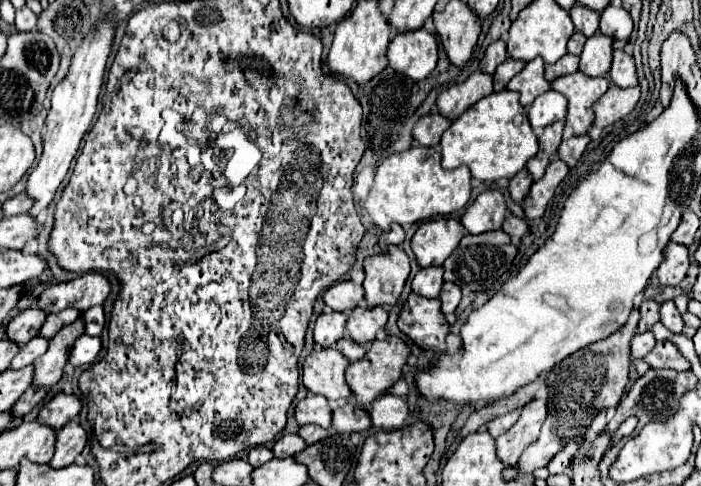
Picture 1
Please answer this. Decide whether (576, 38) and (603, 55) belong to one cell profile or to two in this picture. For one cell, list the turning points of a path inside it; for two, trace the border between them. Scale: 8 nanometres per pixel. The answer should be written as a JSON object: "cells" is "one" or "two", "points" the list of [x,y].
{"cells":"two","points":[[580,56],[583,52],[583,47],[586,43],[586,38]]}

